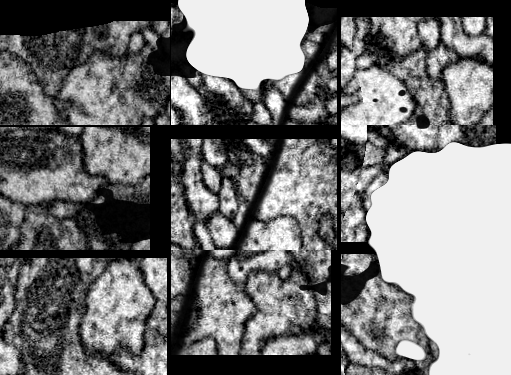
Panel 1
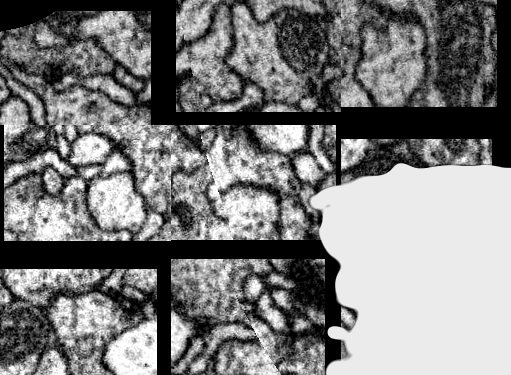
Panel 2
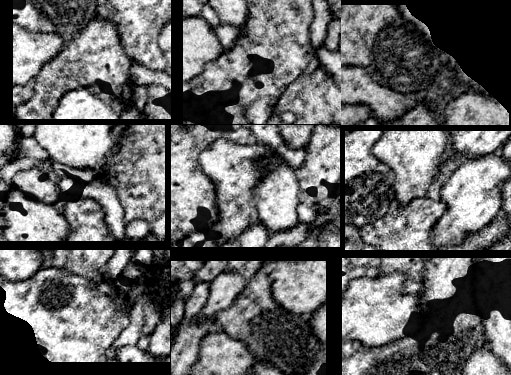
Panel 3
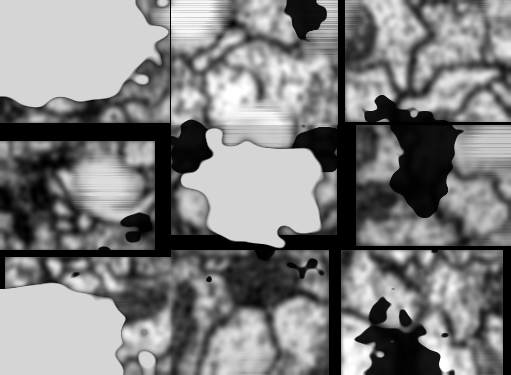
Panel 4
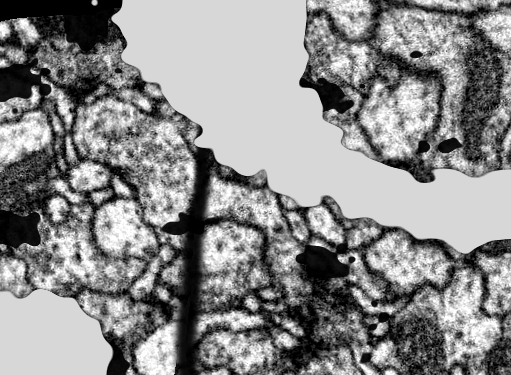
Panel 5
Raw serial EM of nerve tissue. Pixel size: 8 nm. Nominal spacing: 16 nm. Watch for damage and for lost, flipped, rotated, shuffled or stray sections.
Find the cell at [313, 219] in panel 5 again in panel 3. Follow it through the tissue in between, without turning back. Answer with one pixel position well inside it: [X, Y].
[226, 285]

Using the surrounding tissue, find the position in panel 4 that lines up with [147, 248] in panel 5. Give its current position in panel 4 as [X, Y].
[217, 72]

